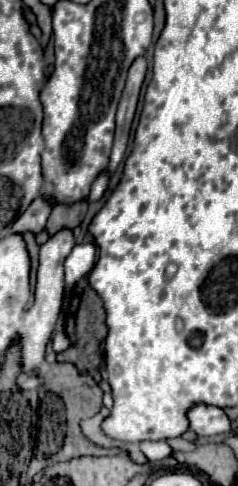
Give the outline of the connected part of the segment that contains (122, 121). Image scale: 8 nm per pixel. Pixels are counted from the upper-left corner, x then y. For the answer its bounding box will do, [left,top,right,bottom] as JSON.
[108,57,146,175]

